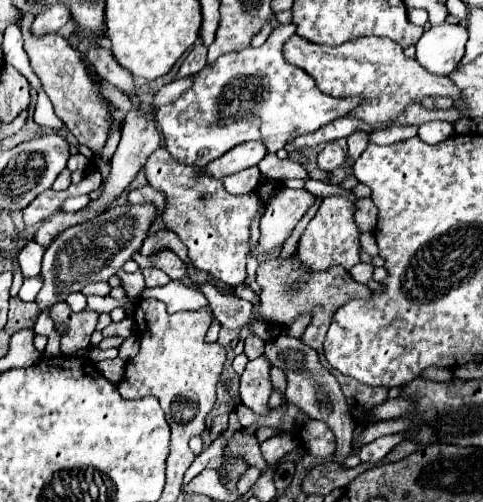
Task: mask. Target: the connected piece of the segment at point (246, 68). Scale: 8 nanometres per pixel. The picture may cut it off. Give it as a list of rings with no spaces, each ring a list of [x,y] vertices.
[[[281,24],[263,46],[219,56],[193,76],[193,86],[187,92],[157,110],[167,150],[177,162],[207,166],[229,148],[251,140],[263,142],[269,152],[277,152],[293,138],[315,132],[363,104],[361,96],[333,98],[319,92],[307,72],[287,64],[283,60],[283,44],[291,34],[295,34],[295,26]]]

